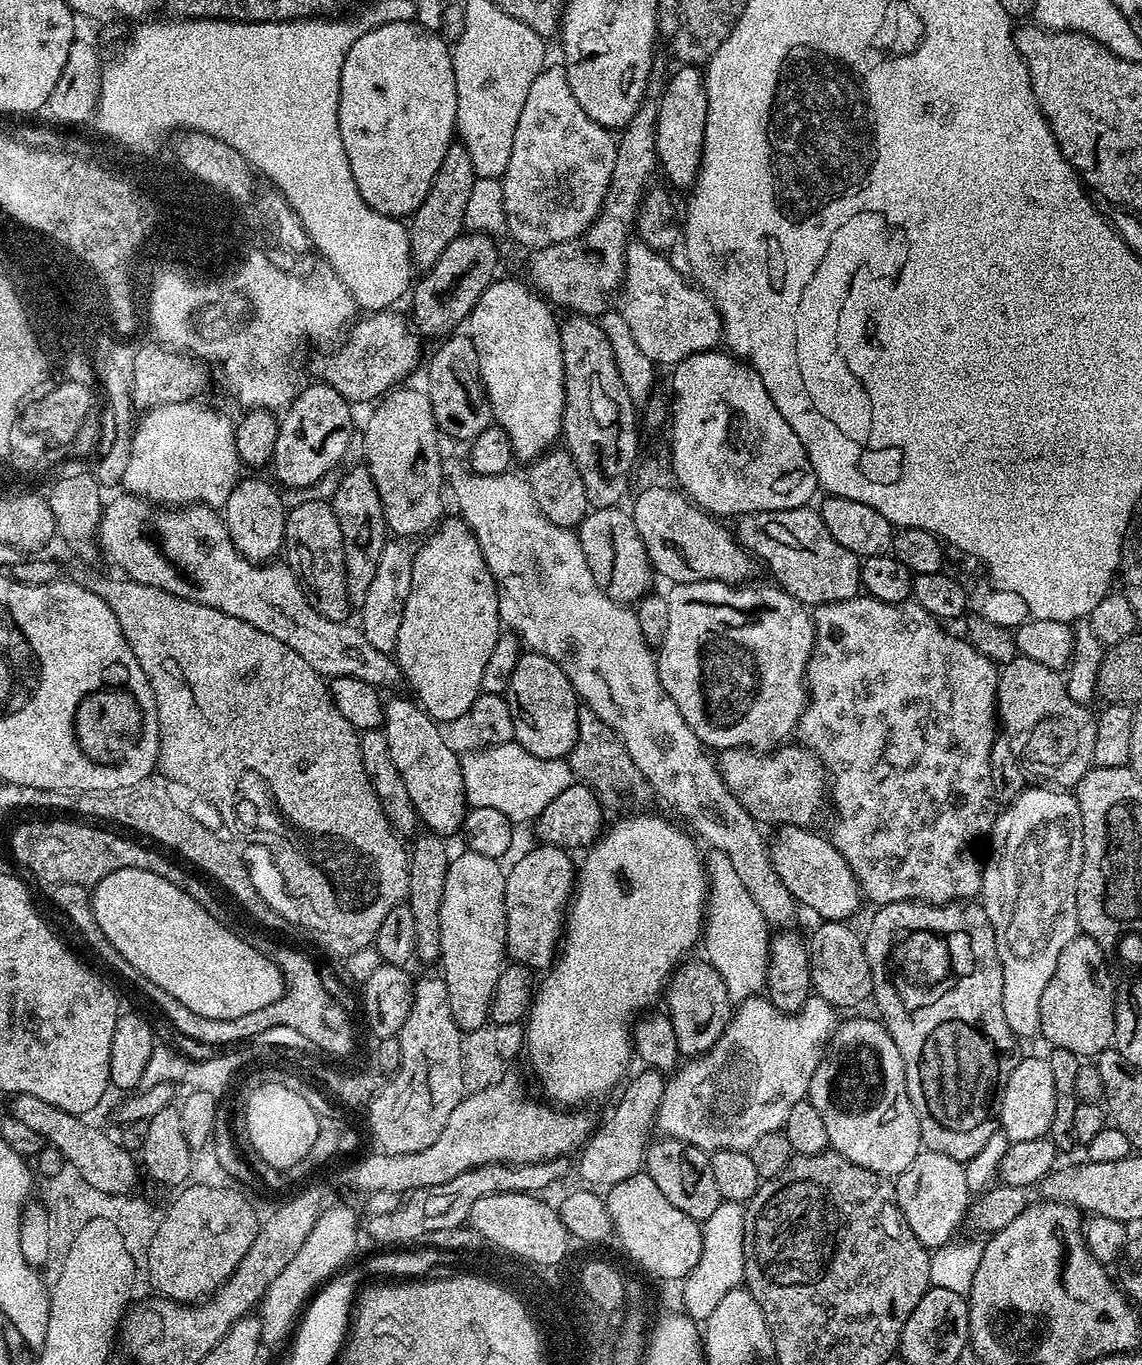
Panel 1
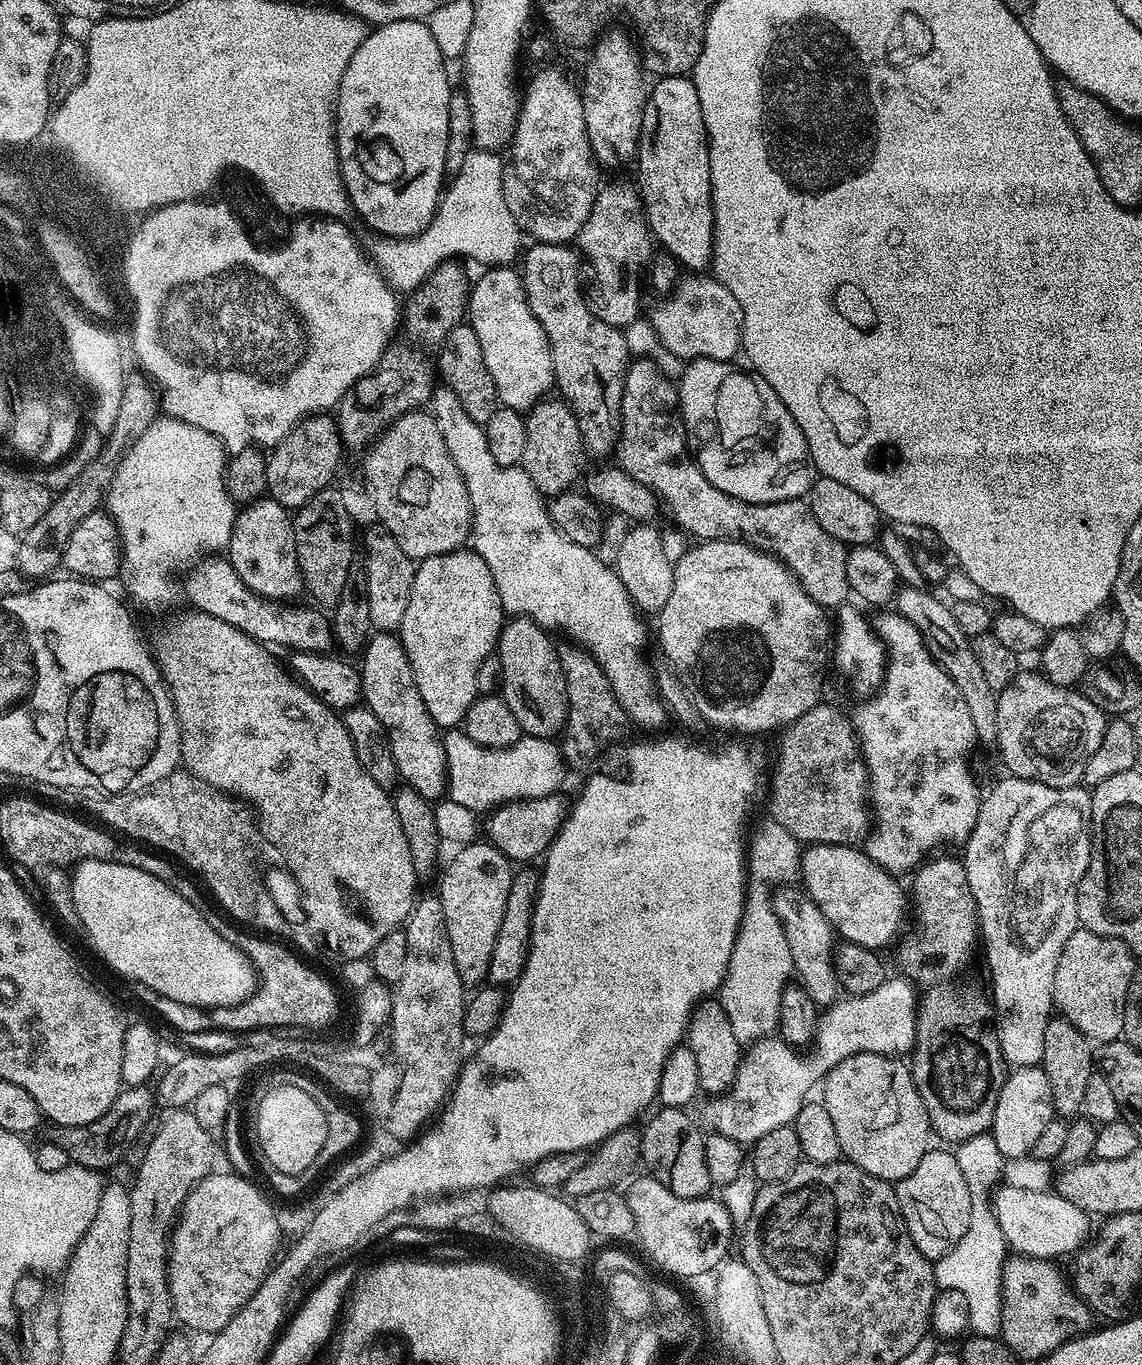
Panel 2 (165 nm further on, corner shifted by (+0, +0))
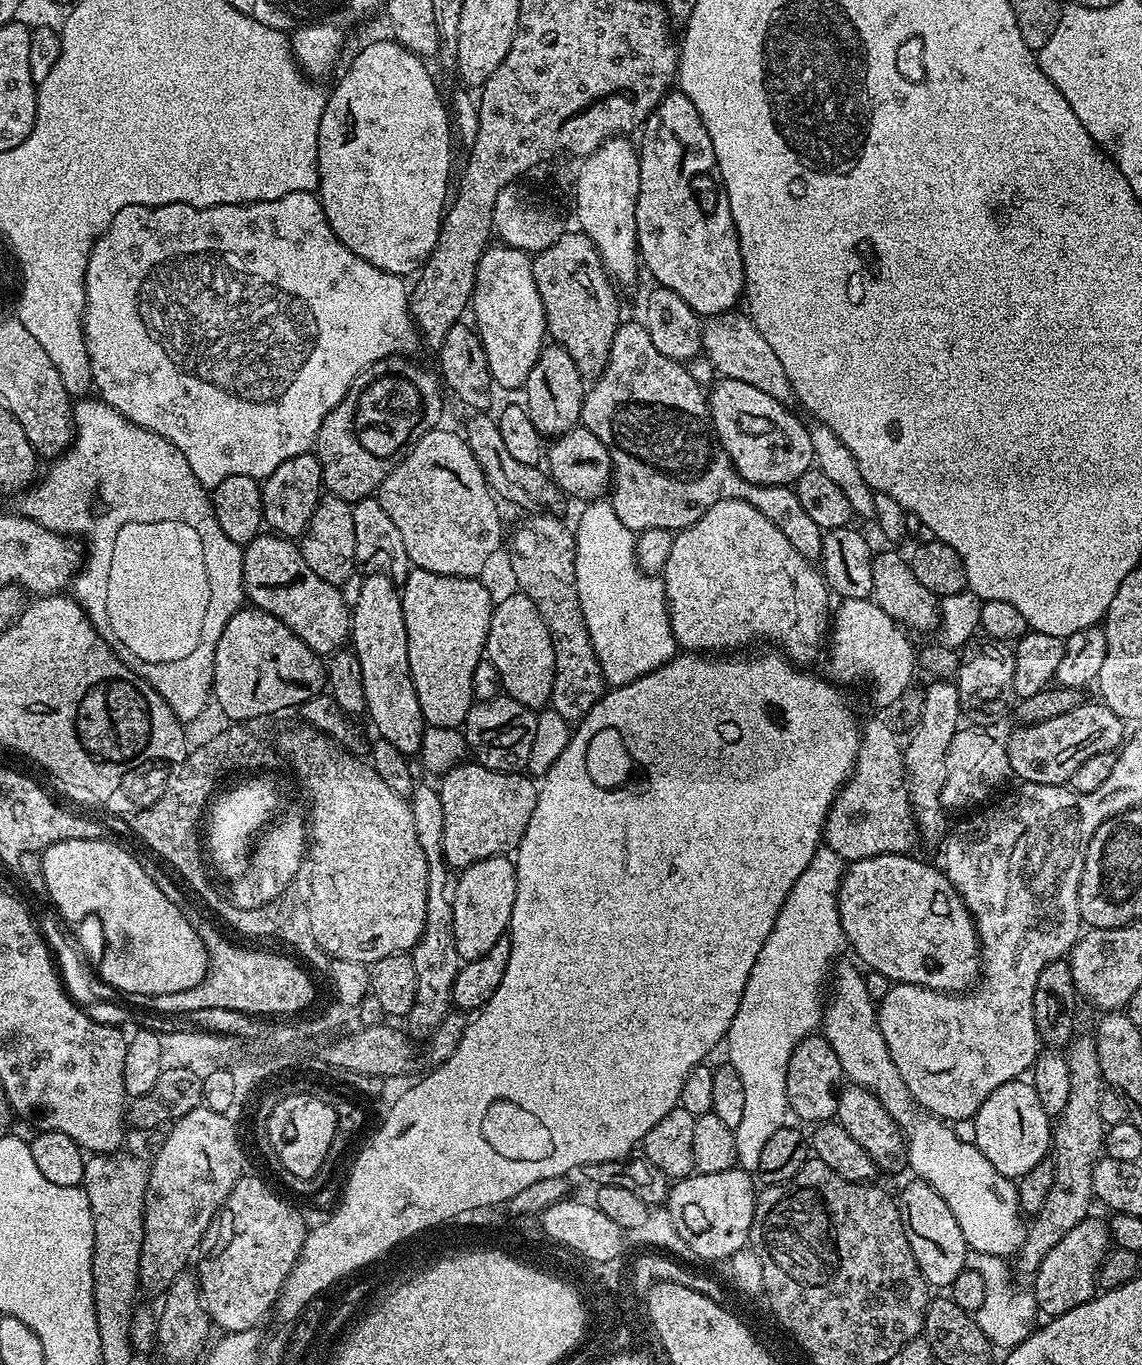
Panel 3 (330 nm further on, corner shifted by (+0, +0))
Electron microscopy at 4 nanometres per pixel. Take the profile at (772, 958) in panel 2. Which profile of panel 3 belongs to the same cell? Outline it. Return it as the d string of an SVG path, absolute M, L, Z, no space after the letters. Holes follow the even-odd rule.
M821 846L816 849L814 858L810 858L810 866L806 866L798 882L794 882L794 886L788 891L786 902L770 930L770 938L766 938L762 950L758 950L758 958L754 962L754 970L750 970L750 978L746 982L738 1014L734 1014L734 1022L728 1028L726 1060L736 1071L738 1078L742 1078L742 1091L746 1093L742 1122L738 1122L734 1134L736 1163L745 1172L755 1173L762 1158L762 1146L766 1146L766 1141L779 1128L785 1127L787 1120L784 1119L789 1119L790 1116L786 1074L792 1051L800 1040L813 1035L822 1024L820 991L824 988L824 975L827 972L829 975L837 959L835 956L846 948L836 897L836 893L840 891L840 880L844 876L845 867L846 862L833 848Z

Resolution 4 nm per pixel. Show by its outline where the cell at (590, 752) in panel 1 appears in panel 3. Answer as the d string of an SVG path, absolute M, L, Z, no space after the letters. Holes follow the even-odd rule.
M536 512L516 530L512 538L510 568L517 589L535 602L551 636L555 654L555 680L550 706L572 724L583 720L606 691L606 681L597 660L583 616L576 578L573 529L550 512Z

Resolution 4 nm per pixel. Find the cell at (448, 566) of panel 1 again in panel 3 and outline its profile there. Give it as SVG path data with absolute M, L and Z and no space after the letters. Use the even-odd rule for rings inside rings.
M413 567L404 579L400 605L404 611L408 635L408 661L425 725L434 728L460 728L466 714L472 709L474 666L478 666L478 662L485 659L494 607L494 596L488 593L488 588L482 581L483 579L470 576L443 576L418 567Z

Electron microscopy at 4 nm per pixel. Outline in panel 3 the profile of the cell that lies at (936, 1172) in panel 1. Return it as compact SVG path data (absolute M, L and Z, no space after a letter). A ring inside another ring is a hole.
M912 1178L909 1181L909 1184L901 1190L900 1196L898 1195L898 1203L904 1218L904 1229L910 1238L910 1250L914 1250L914 1258L918 1262L920 1273L924 1275L929 1285L933 1289L947 1289L954 1282L954 1278L962 1274L962 1270L968 1263L970 1253L968 1243L966 1238L962 1238L962 1226L958 1226L958 1218L954 1218L950 1206L946 1206L942 1194L938 1194L938 1190L934 1190L925 1180Z

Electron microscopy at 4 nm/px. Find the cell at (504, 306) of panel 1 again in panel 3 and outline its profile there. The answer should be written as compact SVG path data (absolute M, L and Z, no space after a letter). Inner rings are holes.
M501 242L496 246L485 248L478 262L470 316L473 316L474 327L486 350L493 385L497 389L520 390L527 382L530 370L534 370L534 362L538 362L538 354L546 343L542 298L538 298L538 286L534 286L532 256Z

